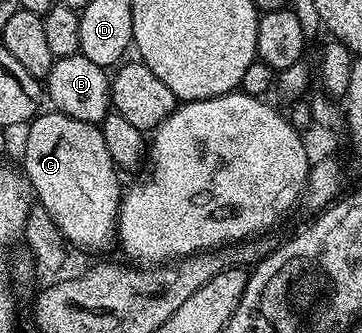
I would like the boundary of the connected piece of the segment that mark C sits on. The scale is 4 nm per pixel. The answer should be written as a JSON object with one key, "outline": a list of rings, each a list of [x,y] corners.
{"outline":[[[53,109],[47,110],[47,112],[47,115],[42,113],[31,119],[28,124],[28,130],[30,130],[30,132],[26,135],[26,148],[22,151],[22,164],[20,164],[20,167],[24,172],[24,178],[28,184],[29,190],[32,192],[33,198],[37,200],[44,210],[46,210],[48,217],[52,217],[56,229],[71,248],[79,247],[82,251],[106,251],[110,246],[115,246],[116,243],[118,210],[122,204],[124,187],[123,184],[118,184],[119,172],[116,170],[112,157],[108,153],[108,145],[104,145],[104,133],[99,124],[89,123],[88,121],[76,121],[76,117],[68,117],[64,113],[60,113]]]}

